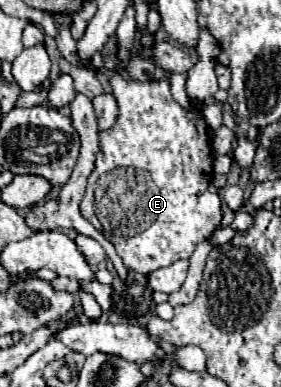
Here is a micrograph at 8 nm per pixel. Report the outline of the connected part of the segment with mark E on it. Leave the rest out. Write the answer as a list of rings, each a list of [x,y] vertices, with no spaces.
[[[56,22],[56,28],[56,44],[62,58],[78,68],[106,74],[120,108],[116,124],[100,132],[102,154],[88,178],[80,212],[114,244],[124,266],[132,272],[146,276],[176,260],[190,258],[196,246],[208,238],[222,220],[220,197],[208,190],[214,154],[202,106],[196,110],[182,108],[170,94],[168,72],[160,82],[130,82],[104,66],[96,68],[92,62],[80,62],[70,28],[60,22]]]

